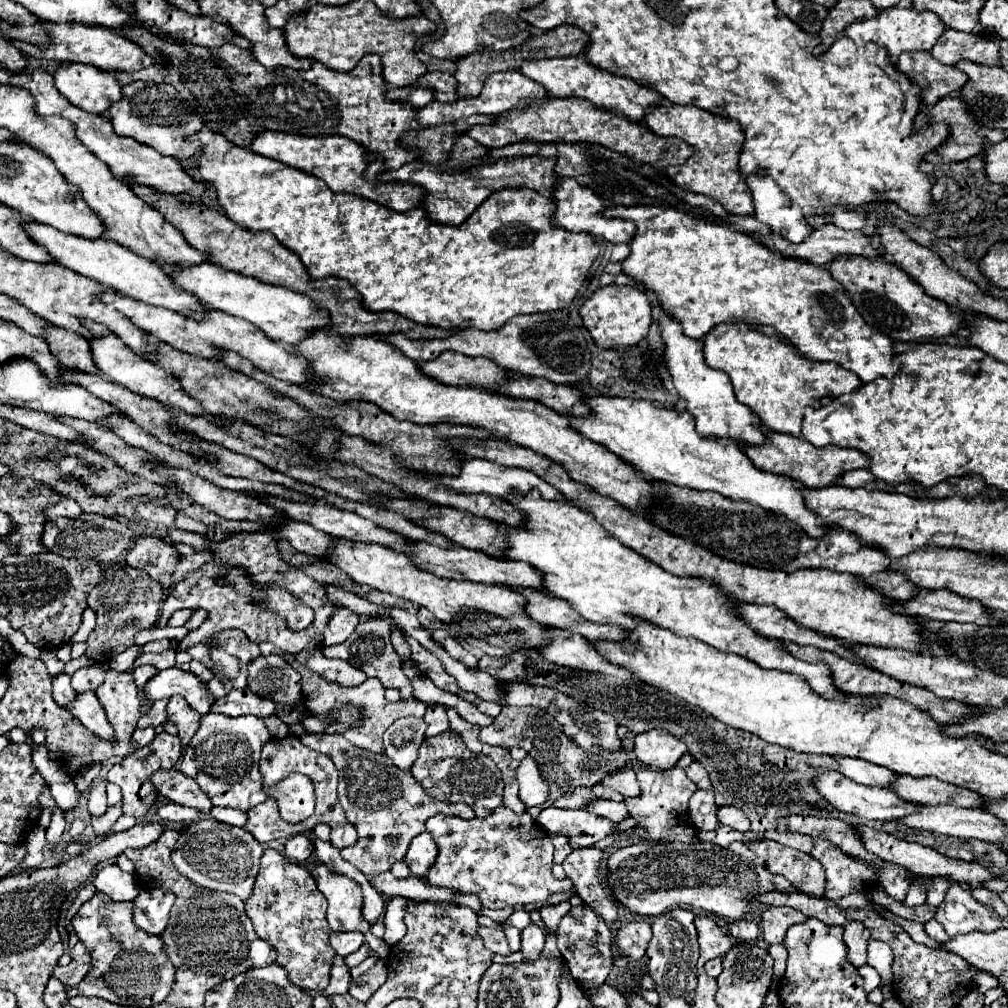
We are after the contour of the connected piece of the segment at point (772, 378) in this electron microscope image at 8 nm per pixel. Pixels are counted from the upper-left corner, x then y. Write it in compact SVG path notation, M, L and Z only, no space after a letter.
M724 323L710 331L704 339L704 357L708 367L724 371L730 377L736 399L750 407L768 429L796 437L800 435L800 425L808 407L818 409L862 385L852 371L836 363L804 359L784 339L768 337L744 323Z

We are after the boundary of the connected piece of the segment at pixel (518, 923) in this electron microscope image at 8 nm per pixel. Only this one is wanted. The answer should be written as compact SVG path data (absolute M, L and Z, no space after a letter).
M520 909L520 911L514 911L514 913L506 919L506 923L522 931L522 929L526 929L526 927L530 925L530 913L528 913L528 911L522 911L522 909Z

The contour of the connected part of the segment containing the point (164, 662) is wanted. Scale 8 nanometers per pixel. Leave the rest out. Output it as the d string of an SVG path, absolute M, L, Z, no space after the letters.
M170 645L170 647L166 651L160 654L143 653L134 662L134 665L128 670L128 672L132 673L134 669L136 669L136 667L145 664L154 665L158 670L175 667L175 655L176 652L174 649L172 649L172 645Z

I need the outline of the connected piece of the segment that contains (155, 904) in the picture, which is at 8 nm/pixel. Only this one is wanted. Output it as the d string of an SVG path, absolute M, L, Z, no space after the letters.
M164 889L140 891L132 907L136 927L140 927L150 935L160 935L168 923L172 903L174 903L174 895L170 891Z

